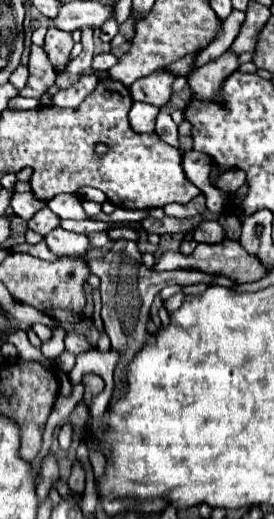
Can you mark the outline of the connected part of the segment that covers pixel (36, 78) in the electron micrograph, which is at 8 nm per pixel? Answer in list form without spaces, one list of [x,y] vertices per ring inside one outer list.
[[[31,46],[31,54],[29,54],[29,80],[27,86],[19,92],[21,96],[27,98],[41,98],[41,94],[45,94],[55,82],[55,70],[49,64],[45,52],[39,46]]]

